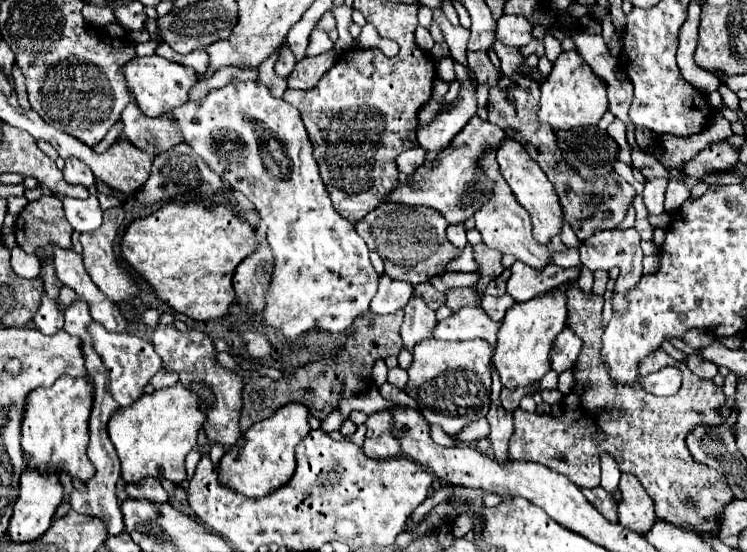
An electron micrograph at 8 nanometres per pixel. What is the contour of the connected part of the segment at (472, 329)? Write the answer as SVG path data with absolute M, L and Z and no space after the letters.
M464 307L452 313L450 317L438 321L432 333L436 339L446 339L446 341L466 341L466 339L478 337L494 345L498 329L500 329L500 323L492 321L482 309Z

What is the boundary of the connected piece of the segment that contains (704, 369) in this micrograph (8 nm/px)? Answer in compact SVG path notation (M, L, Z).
M688 355L688 357L684 359L684 363L690 367L690 371L692 371L694 375L700 375L700 377L704 377L704 379L712 379L712 377L718 373L718 367L716 367L714 363L704 361L704 359L700 359L698 355Z

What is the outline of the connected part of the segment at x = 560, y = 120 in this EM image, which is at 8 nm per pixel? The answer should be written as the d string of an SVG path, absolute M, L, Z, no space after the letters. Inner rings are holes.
M564 51L554 61L552 73L540 85L540 121L548 123L554 131L556 129L572 129L572 127L586 127L598 125L602 115L608 109L606 99L606 85L604 81L592 71L592 67L582 59L578 51Z

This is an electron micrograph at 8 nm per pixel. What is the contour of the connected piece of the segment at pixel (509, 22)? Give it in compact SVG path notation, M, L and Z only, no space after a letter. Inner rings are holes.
M502 15L496 27L496 39L504 45L524 47L532 39L532 25L518 15Z

